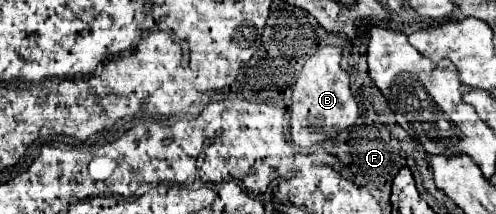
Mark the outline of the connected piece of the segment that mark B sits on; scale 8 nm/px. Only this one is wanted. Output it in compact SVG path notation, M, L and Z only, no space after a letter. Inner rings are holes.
M321 47L313 57L307 59L299 79L293 85L293 107L291 107L291 139L299 147L311 147L315 143L335 139L345 127L355 125L359 107L351 95L349 75L341 69L341 49Z

